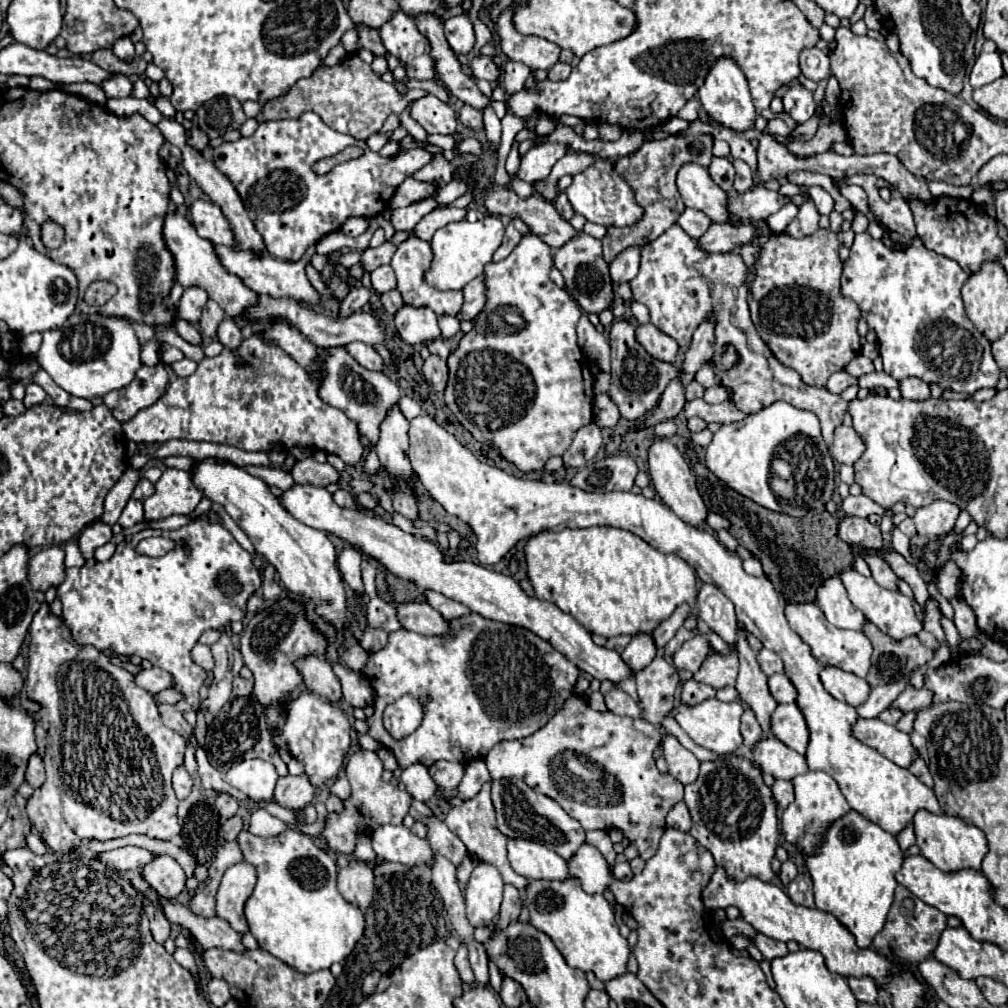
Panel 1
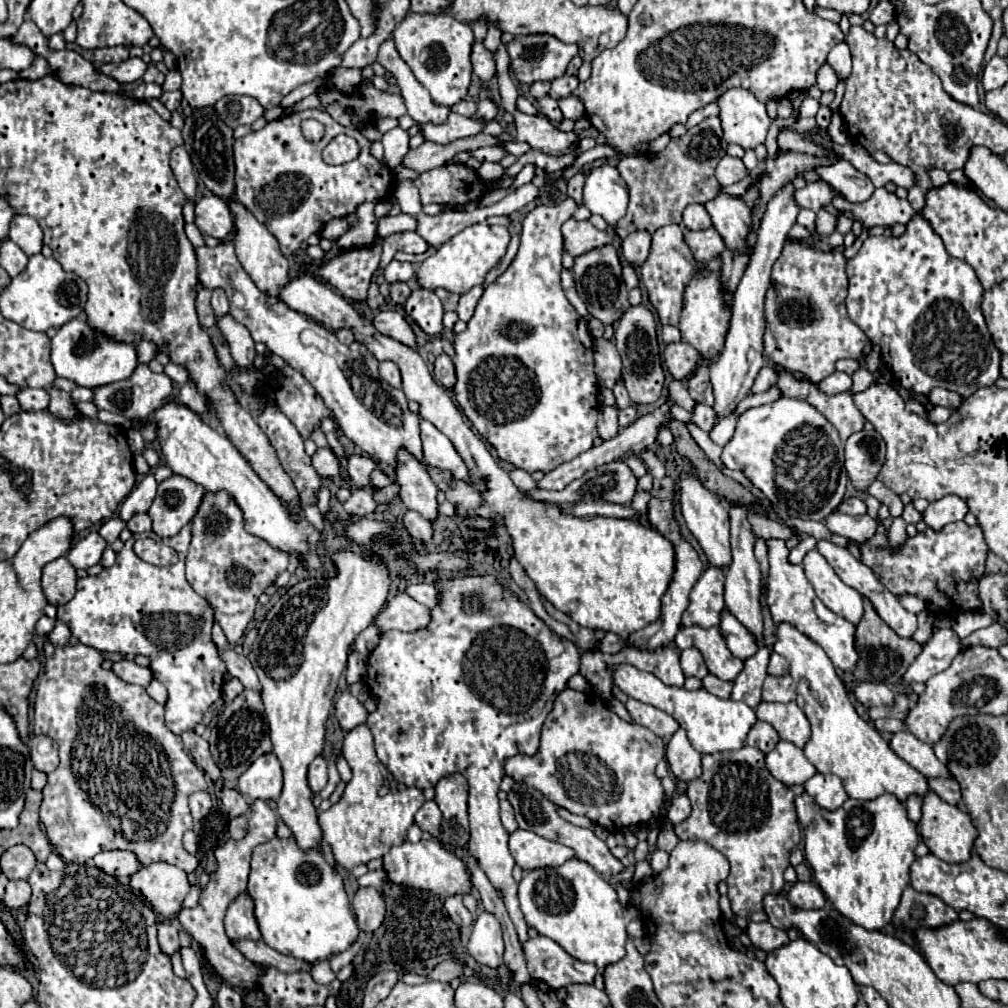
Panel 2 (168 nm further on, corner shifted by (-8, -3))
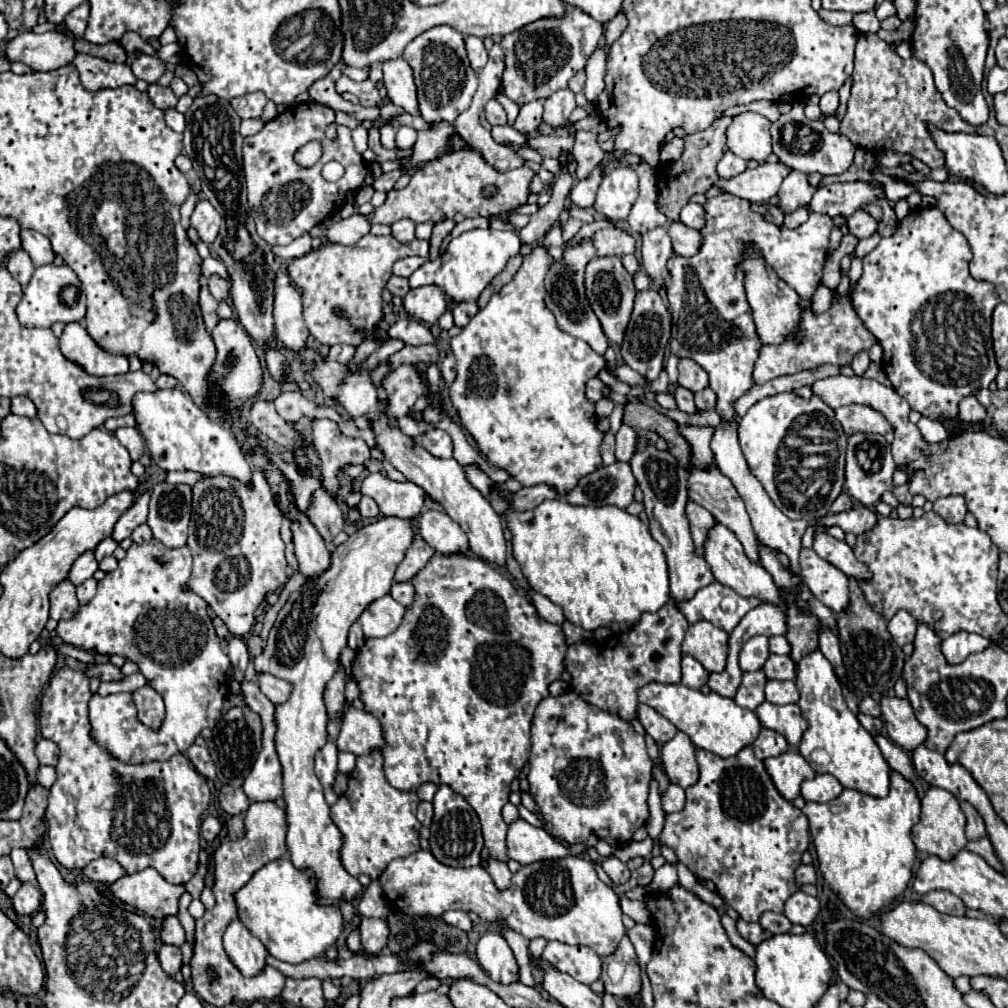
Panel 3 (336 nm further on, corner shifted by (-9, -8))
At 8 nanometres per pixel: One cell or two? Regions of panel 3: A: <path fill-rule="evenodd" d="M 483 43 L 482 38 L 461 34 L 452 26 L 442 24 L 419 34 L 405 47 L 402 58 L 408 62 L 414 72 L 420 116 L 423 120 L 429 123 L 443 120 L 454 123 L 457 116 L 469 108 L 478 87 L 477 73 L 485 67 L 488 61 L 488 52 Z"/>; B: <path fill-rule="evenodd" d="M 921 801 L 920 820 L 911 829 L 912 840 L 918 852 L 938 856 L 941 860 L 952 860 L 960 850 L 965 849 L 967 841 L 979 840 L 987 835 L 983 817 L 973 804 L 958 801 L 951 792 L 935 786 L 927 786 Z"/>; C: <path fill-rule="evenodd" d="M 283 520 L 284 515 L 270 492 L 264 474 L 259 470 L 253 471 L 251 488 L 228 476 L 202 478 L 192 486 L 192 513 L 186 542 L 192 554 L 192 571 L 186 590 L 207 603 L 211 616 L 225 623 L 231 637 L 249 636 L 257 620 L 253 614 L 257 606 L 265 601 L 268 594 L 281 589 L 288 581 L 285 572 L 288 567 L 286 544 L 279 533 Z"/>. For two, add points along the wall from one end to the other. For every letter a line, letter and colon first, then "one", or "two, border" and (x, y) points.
A: two, border (464, 35), (468, 62), (476, 73)
B: two, border (959, 801), (958, 805), (965, 817), (964, 831), (968, 840)
C: one

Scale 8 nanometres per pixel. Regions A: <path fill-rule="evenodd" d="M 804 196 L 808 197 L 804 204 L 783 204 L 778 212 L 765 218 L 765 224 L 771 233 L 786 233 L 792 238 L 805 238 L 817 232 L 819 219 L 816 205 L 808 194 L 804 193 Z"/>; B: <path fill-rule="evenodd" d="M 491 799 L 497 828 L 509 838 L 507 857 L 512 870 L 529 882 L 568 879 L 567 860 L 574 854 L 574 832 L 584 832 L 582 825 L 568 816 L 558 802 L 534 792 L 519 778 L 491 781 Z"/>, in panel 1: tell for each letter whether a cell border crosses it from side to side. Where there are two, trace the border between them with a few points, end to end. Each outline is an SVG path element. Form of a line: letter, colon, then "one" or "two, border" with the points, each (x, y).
A: two, border (798, 206), (797, 213), (785, 226), (784, 232)
B: two, border (509, 839), (536, 840), (566, 860)

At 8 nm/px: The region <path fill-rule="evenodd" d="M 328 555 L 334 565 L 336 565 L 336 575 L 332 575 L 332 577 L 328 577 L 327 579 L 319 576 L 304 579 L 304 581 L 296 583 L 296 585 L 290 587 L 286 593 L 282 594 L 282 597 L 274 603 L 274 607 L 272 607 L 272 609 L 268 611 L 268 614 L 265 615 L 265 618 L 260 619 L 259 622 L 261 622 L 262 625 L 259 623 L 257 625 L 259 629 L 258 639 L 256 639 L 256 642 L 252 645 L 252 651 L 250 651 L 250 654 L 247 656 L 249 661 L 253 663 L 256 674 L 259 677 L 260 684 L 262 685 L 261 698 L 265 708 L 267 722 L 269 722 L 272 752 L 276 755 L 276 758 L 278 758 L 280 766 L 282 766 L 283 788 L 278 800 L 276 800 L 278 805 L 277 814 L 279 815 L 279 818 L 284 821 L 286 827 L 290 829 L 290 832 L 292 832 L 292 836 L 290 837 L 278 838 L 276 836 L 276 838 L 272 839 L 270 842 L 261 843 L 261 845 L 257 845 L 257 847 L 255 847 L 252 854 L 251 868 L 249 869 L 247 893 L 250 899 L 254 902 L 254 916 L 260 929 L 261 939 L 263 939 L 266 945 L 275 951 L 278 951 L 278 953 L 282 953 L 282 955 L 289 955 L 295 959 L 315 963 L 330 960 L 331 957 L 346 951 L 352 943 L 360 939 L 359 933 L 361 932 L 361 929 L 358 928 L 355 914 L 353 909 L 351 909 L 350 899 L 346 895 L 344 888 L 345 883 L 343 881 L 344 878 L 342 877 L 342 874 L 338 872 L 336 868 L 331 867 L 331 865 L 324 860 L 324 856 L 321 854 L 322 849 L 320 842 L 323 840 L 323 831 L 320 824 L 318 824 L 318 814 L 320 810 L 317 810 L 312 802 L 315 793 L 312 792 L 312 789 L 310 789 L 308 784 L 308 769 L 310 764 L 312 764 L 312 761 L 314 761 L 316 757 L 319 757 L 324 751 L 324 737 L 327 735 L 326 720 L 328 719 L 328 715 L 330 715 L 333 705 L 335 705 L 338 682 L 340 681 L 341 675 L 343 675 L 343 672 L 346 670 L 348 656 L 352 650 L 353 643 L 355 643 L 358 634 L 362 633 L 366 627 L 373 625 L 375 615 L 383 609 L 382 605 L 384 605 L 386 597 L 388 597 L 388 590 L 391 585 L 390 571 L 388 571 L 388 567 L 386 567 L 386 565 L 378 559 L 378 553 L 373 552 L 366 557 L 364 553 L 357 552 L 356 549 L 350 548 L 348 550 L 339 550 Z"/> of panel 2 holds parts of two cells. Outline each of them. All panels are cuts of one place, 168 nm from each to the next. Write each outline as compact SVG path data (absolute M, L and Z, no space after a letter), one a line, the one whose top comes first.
M350 548L348 550L339 550L328 555L334 565L336 565L336 575L332 575L332 577L328 577L327 579L319 576L304 579L304 581L296 583L296 585L290 587L286 593L282 594L282 597L274 603L274 607L272 607L272 609L268 611L268 614L265 615L265 618L260 619L259 622L261 622L262 625L259 623L257 625L259 629L258 639L256 639L256 642L252 645L252 651L250 651L250 654L247 656L249 661L253 663L256 674L259 677L260 684L262 685L261 698L265 708L267 722L269 722L272 752L276 755L276 758L278 758L280 766L282 766L283 788L278 800L276 800L278 805L277 814L279 815L279 818L284 821L286 827L290 829L290 832L292 832L291 837L296 840L298 847L305 852L310 850L318 850L318 852L321 852L322 849L320 842L323 840L323 831L320 824L318 824L318 814L320 810L317 810L312 802L315 793L312 792L312 789L310 789L308 784L308 769L310 764L312 764L312 761L314 761L316 757L319 757L324 751L324 737L327 735L326 720L328 719L328 715L330 715L333 705L335 705L338 682L340 681L341 675L343 675L343 672L346 670L348 656L352 650L353 643L355 643L358 634L362 633L366 627L373 625L375 615L383 609L382 605L384 605L386 597L388 597L388 590L391 585L390 571L388 571L388 567L386 567L386 565L378 559L378 553L373 552L366 557L364 553L357 552L356 549Z
M293 837L276 838L255 847L247 881L247 893L254 902L254 916L261 939L278 953L309 962L330 960L356 942L361 929L346 895L342 874L331 867L318 850L302 851Z

